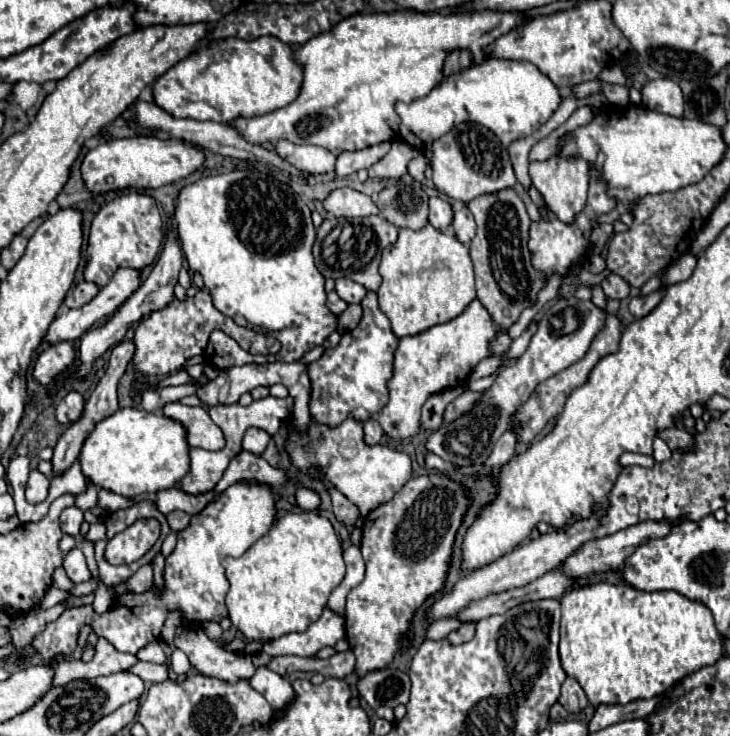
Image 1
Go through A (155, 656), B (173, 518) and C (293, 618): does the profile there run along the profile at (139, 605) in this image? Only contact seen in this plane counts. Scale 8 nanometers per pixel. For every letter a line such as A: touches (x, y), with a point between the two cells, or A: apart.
A: touches (147, 644)
B: touches (187, 524)
C: touches (239, 556)

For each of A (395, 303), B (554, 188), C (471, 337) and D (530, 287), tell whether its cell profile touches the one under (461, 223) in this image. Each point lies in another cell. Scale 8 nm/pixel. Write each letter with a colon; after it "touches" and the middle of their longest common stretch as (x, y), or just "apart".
A: touches (458, 239)
B: apart
C: apart
D: touches (474, 222)

